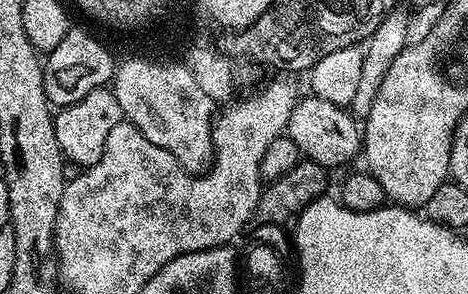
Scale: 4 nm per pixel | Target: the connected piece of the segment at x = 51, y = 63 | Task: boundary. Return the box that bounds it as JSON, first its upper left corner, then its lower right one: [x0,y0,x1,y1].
[42,28,116,108]

